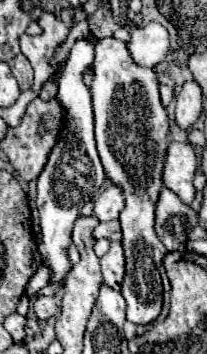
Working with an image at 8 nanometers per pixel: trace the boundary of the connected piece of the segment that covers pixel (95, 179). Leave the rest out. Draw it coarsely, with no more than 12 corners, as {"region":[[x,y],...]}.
{"region":[[78,40],[58,78],[64,122],[38,176],[40,254],[52,296],[72,226],[106,180]]}

